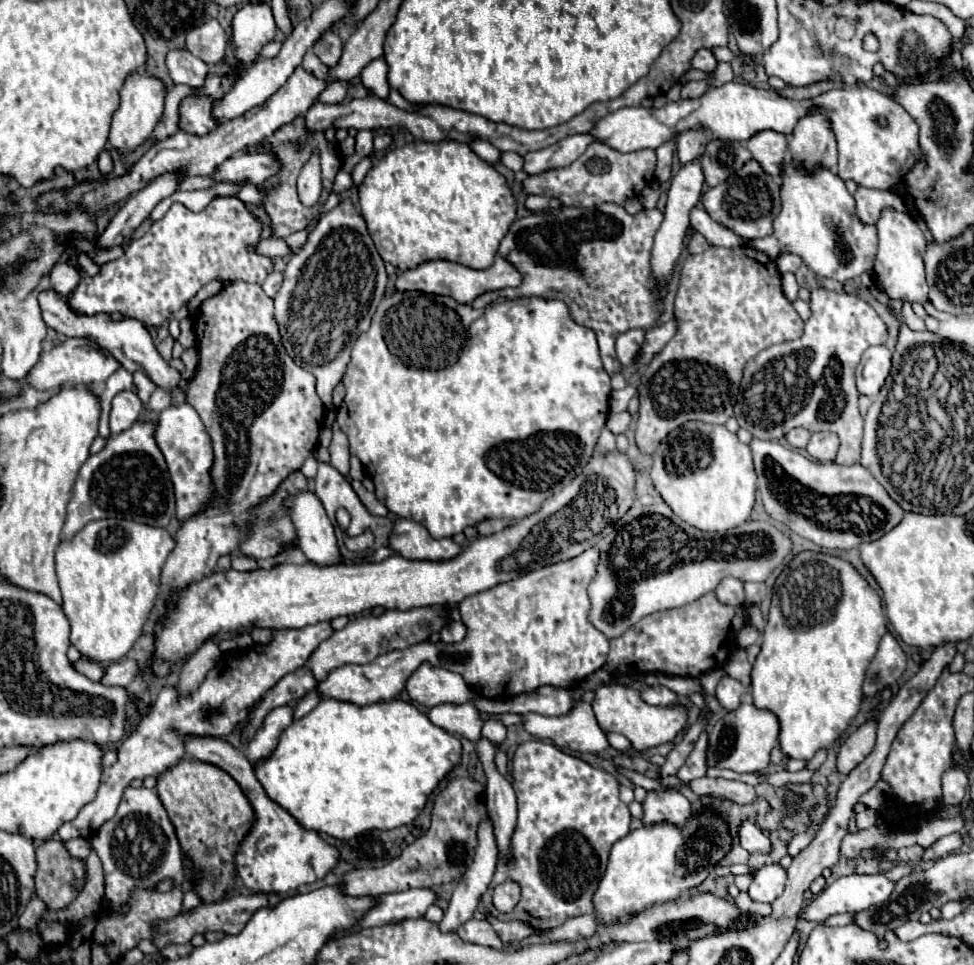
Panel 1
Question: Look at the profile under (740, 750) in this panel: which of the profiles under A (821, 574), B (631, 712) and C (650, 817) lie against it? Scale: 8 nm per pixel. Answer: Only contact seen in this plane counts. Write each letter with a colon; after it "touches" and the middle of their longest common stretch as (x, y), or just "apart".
A: touches (772, 714)
B: apart
C: apart

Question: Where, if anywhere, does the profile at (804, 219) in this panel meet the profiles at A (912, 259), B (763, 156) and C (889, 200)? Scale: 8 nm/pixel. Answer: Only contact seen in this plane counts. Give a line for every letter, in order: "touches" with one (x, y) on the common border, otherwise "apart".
A: touches (877, 247)
B: touches (781, 168)
C: touches (858, 216)

